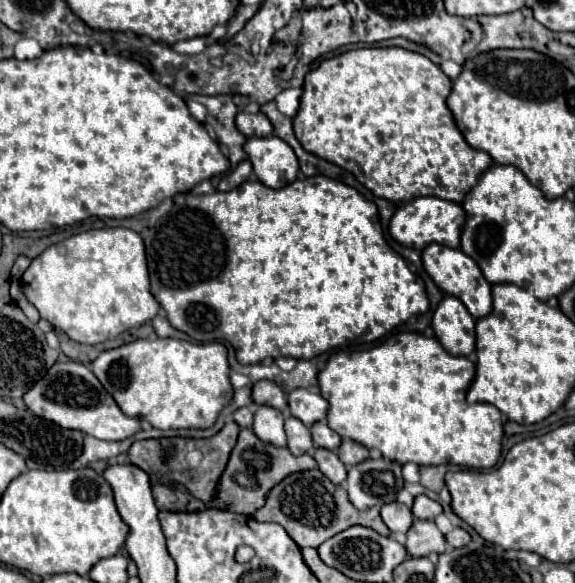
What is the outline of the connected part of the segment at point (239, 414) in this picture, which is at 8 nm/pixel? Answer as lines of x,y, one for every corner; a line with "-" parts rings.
247,407
237,409
237,411
233,413
233,419
235,419
241,427
247,427
247,429
253,425
253,413
251,413

